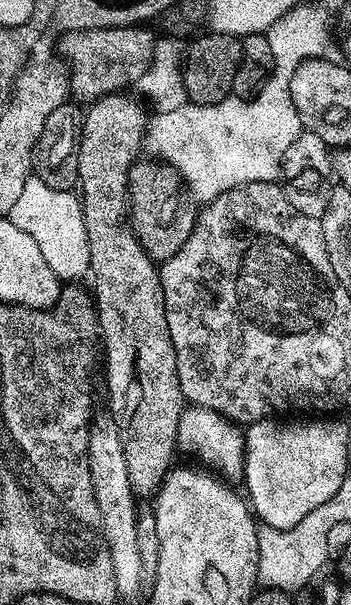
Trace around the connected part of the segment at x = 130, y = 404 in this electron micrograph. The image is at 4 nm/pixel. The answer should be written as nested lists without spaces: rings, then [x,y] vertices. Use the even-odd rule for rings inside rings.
[[[128,91],[111,93],[87,106],[78,147],[78,196],[84,212],[86,239],[90,243],[90,289],[96,302],[98,337],[104,340],[104,373],[108,376],[108,405],[112,408],[110,416],[120,432],[132,490],[137,498],[143,499],[155,494],[173,464],[172,451],[178,447],[179,417],[186,402],[178,383],[178,363],[174,343],[170,343],[170,327],[166,327],[160,270],[157,262],[146,255],[138,243],[128,216],[128,172],[141,156],[150,120],[149,114],[144,114],[145,106],[140,106],[130,94]]]

